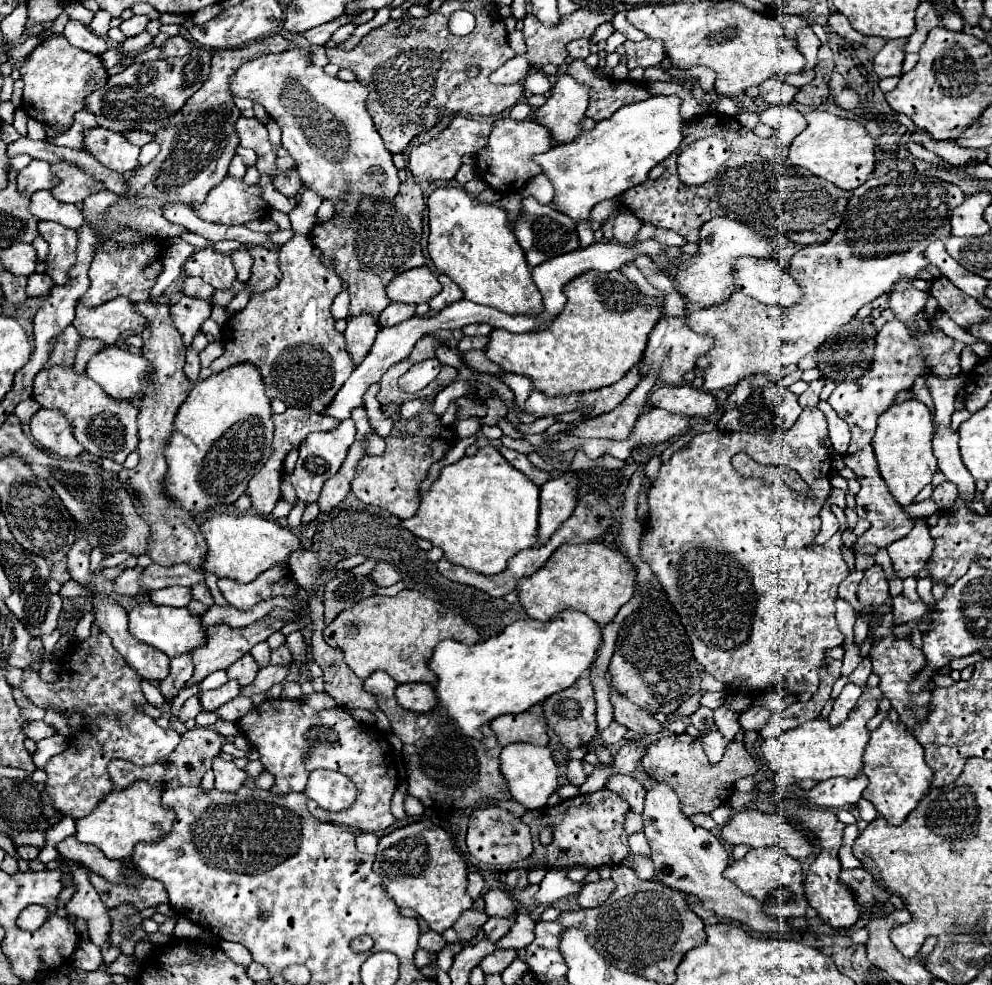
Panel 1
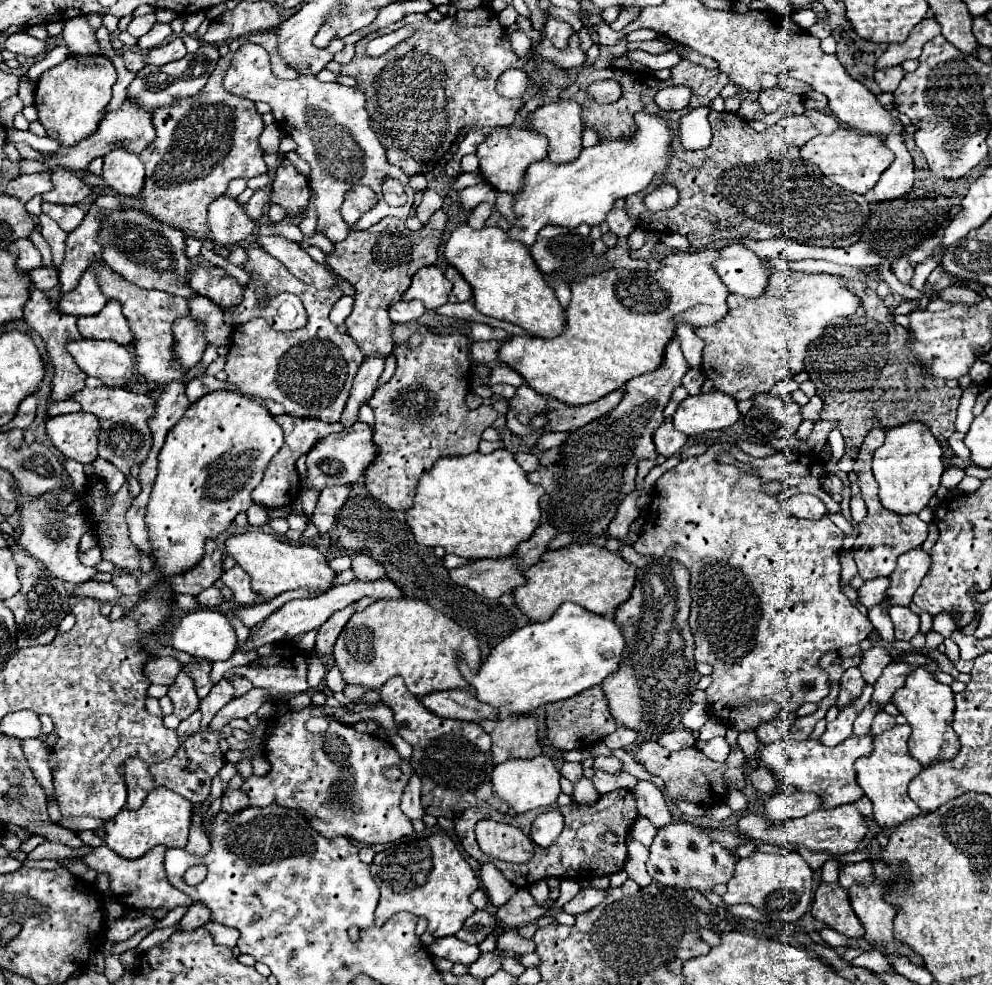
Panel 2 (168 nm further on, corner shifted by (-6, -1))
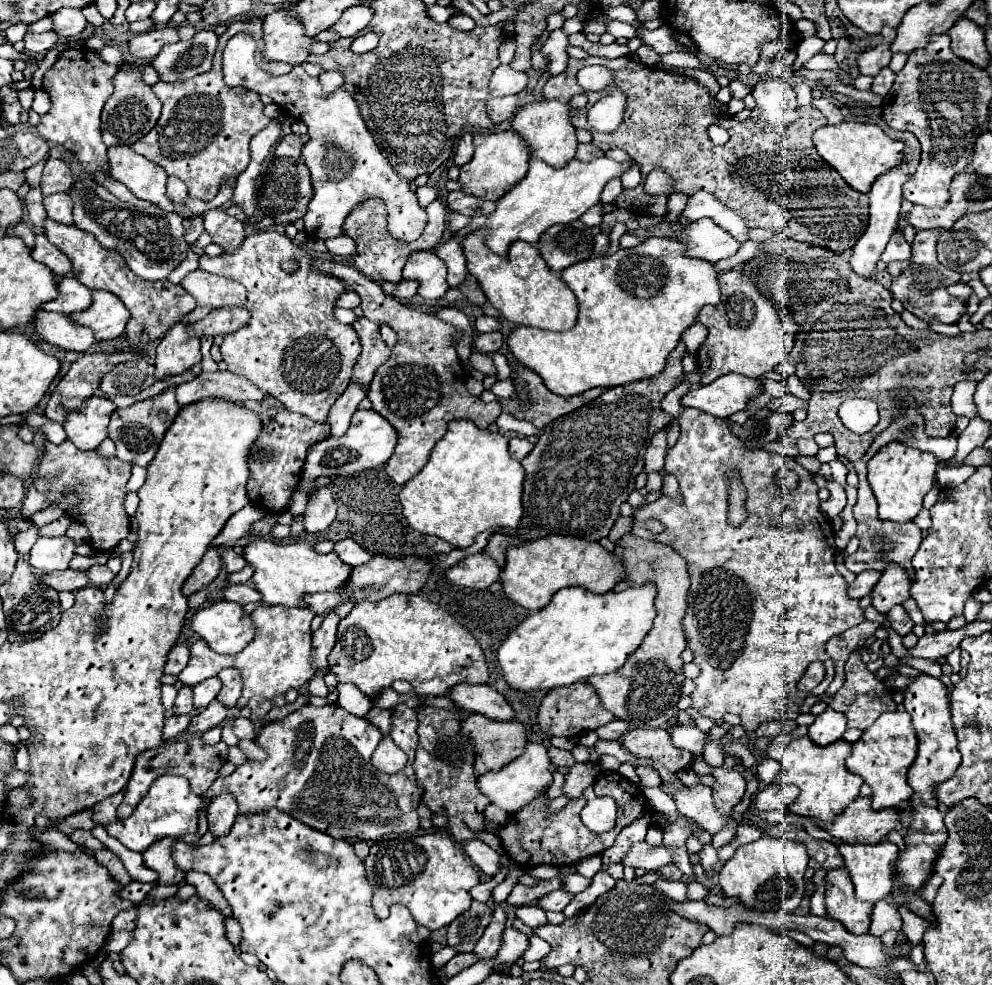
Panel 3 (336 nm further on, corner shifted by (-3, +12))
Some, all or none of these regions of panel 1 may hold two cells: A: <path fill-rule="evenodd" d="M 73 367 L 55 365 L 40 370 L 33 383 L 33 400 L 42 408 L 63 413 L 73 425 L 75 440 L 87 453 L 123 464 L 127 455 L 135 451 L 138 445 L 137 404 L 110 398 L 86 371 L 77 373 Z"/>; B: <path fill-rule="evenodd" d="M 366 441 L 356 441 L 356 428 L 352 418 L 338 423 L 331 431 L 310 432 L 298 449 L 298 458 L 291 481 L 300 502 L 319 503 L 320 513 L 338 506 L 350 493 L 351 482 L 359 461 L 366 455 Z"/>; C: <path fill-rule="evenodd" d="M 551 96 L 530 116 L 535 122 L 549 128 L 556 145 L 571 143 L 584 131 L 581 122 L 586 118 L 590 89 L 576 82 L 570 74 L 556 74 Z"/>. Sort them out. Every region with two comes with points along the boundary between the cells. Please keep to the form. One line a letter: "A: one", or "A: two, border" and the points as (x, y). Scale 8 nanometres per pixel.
A: one
B: two, border (356, 441), (348, 449), (336, 472), (322, 485), (317, 498), (318, 501)
C: one

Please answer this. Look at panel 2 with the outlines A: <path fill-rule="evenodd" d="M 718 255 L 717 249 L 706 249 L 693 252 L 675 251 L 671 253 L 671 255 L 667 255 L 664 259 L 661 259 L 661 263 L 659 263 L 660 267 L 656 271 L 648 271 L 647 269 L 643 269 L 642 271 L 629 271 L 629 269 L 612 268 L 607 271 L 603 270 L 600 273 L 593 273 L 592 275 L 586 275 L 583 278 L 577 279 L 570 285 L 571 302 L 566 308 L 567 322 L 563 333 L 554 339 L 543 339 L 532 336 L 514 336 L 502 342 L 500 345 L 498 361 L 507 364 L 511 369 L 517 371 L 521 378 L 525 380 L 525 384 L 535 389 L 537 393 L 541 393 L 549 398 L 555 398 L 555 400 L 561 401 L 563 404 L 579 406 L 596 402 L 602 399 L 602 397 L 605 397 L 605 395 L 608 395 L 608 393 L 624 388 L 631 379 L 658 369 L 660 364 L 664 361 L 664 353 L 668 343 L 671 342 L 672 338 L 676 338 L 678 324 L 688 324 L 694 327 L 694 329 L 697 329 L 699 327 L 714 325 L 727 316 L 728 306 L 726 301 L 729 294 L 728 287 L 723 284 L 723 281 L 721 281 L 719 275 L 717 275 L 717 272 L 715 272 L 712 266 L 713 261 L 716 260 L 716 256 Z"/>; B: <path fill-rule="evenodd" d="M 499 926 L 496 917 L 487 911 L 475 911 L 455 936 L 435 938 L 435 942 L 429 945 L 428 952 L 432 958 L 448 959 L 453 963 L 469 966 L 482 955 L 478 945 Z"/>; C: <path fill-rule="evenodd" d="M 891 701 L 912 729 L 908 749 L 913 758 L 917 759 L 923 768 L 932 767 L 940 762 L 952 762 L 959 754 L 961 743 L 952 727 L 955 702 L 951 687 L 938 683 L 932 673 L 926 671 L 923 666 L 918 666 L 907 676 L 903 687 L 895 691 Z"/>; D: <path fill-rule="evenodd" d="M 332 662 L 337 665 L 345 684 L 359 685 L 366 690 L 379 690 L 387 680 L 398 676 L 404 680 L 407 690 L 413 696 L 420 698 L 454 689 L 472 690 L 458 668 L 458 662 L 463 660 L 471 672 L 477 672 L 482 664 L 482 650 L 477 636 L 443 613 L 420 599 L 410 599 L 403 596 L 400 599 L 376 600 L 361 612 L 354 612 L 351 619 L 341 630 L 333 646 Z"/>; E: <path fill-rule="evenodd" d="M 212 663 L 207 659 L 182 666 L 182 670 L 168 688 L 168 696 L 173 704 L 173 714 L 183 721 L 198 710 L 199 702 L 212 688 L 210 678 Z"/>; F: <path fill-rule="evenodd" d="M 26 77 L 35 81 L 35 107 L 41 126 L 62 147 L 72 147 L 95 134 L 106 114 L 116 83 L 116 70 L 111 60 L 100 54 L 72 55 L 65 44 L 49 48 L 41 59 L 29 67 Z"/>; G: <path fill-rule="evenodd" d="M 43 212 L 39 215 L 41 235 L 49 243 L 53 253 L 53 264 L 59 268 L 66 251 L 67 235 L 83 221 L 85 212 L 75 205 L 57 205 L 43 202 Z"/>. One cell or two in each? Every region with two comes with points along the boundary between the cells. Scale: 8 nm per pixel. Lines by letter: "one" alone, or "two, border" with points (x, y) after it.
A: one
B: two, border (453, 936), (465, 942), (477, 946)
C: one
D: one
E: two, border (181, 670), (191, 679), (196, 695), (200, 699)
F: two, border (70, 54), (61, 62), (46, 70), (36, 83)
G: two, border (42, 214), (50, 216), (68, 233)

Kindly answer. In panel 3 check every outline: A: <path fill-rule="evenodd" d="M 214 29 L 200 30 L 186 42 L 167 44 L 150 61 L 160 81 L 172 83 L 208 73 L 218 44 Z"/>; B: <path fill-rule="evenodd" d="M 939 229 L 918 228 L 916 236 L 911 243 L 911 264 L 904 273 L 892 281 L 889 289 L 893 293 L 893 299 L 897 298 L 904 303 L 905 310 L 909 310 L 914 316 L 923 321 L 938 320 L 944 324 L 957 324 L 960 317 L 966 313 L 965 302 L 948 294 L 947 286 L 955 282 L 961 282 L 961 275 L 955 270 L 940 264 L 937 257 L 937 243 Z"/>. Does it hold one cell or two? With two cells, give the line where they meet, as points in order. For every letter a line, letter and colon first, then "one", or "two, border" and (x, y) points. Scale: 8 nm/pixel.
A: one
B: one

